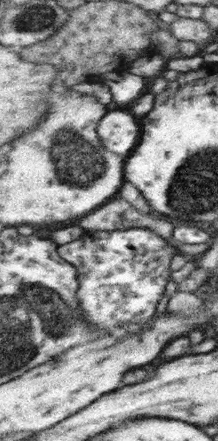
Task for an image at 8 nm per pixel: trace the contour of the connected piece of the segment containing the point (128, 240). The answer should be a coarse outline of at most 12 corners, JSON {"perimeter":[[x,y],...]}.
{"perimeter":[[154,230],[60,247],[99,329],[147,323],[181,250]]}

